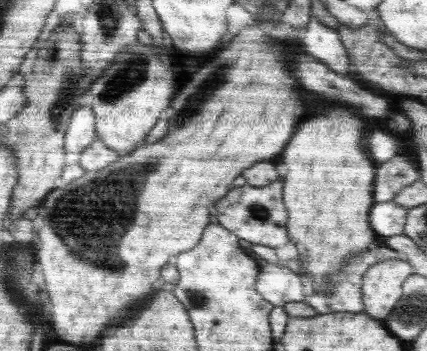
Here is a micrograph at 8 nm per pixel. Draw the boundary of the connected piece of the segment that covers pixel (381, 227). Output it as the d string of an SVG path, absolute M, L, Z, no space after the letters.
M390 200L374 205L373 211L370 212L370 221L373 228L377 229L378 235L392 237L403 233L407 213L406 207L400 207L398 203Z

